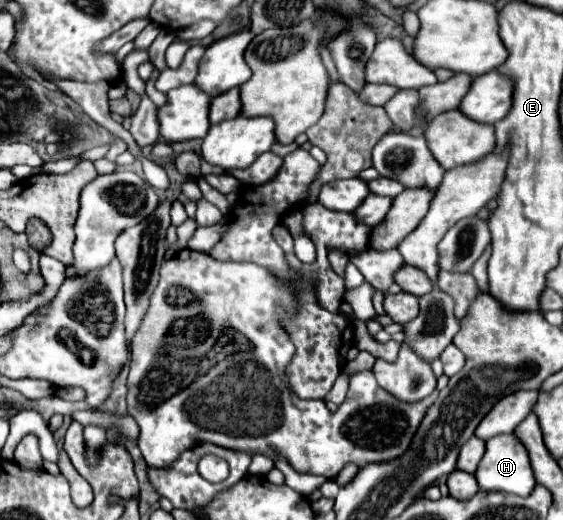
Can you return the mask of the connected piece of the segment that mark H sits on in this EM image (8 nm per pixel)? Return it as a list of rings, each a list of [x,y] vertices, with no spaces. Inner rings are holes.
[[[502,435],[486,441],[486,453],[476,469],[476,481],[482,491],[502,491],[528,497],[534,489],[534,475],[524,445],[514,435]]]

